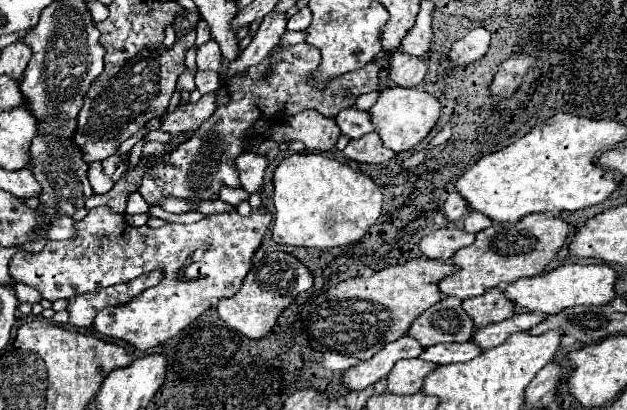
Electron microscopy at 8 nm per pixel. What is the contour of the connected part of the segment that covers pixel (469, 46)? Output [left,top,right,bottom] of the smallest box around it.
[448,28,490,68]

